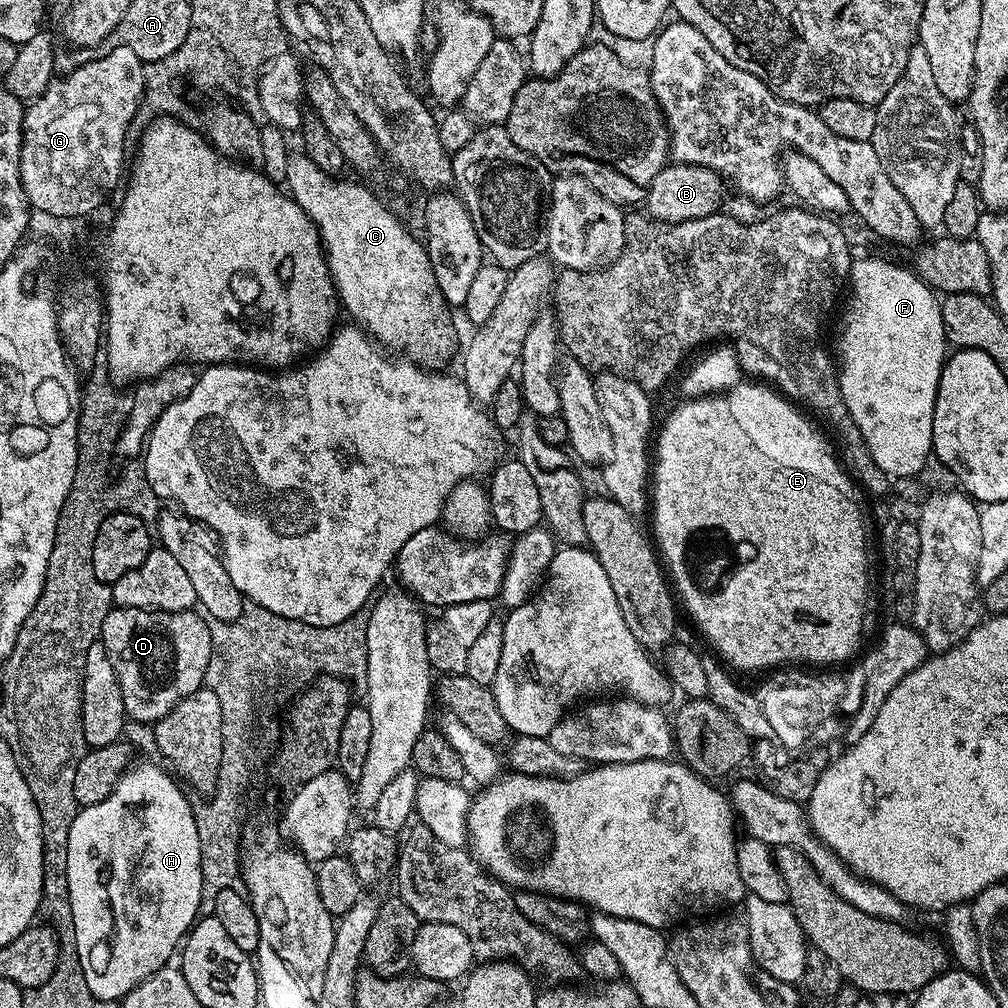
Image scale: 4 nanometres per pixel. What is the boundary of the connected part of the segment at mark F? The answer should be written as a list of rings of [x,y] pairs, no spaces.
[[[853,259],[850,273],[850,292],[852,297],[848,300],[848,313],[844,316],[844,329],[840,332],[840,360],[838,356],[838,379],[842,398],[846,402],[846,410],[850,410],[850,418],[862,430],[862,438],[866,438],[866,446],[870,446],[870,454],[874,458],[877,466],[888,475],[889,478],[898,476],[919,477],[920,471],[924,468],[928,456],[933,455],[932,450],[932,427],[934,426],[934,402],[936,401],[936,391],[940,381],[940,371],[944,369],[946,359],[946,341],[944,339],[944,323],[940,313],[941,301],[937,293],[929,288],[919,275],[911,267],[899,268],[896,264],[891,264],[888,260],[860,260]]]

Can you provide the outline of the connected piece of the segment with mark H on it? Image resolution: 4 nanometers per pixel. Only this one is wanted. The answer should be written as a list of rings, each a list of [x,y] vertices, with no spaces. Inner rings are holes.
[[[144,764],[141,768],[135,768],[123,773],[116,788],[104,801],[98,802],[97,805],[81,807],[77,811],[74,822],[70,826],[64,871],[66,889],[68,888],[67,911],[74,918],[78,958],[82,966],[82,974],[86,978],[86,986],[90,986],[90,994],[94,994],[100,1000],[113,1002],[119,1001],[127,992],[138,987],[146,977],[153,976],[159,968],[165,967],[171,961],[168,959],[171,958],[172,951],[175,948],[177,951],[181,947],[186,933],[198,919],[197,912],[202,898],[202,861],[199,857],[197,813],[192,810],[191,802],[184,797],[185,789],[163,767],[160,769],[152,764]]]

